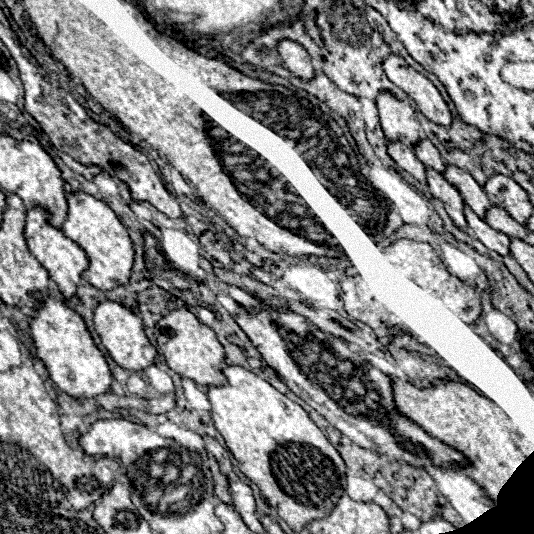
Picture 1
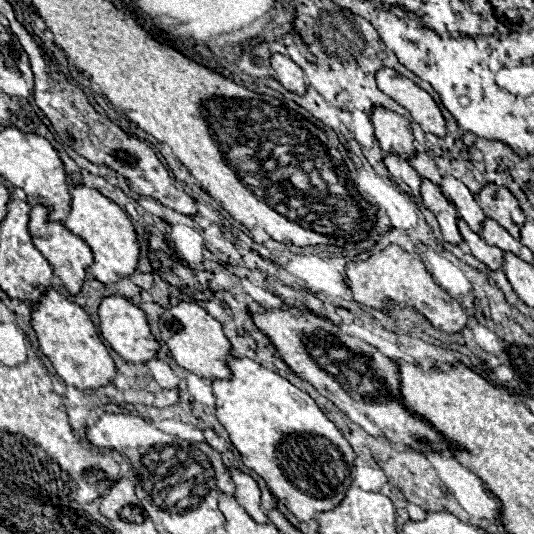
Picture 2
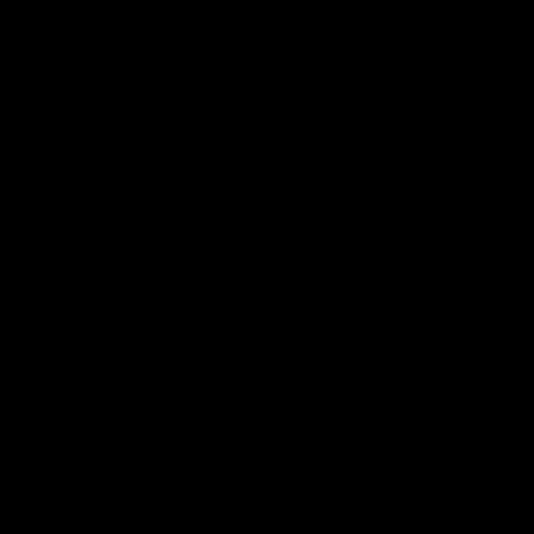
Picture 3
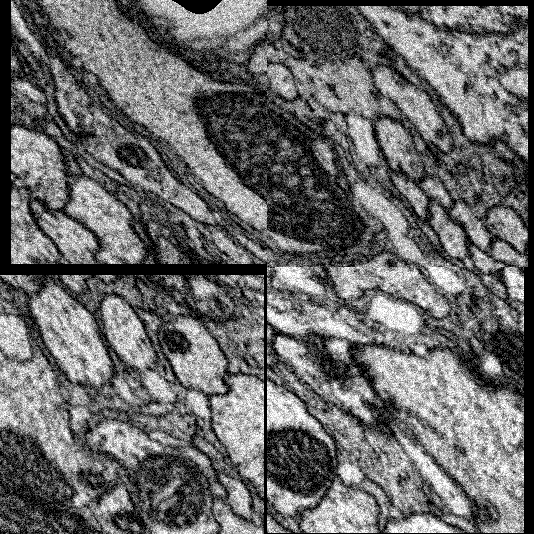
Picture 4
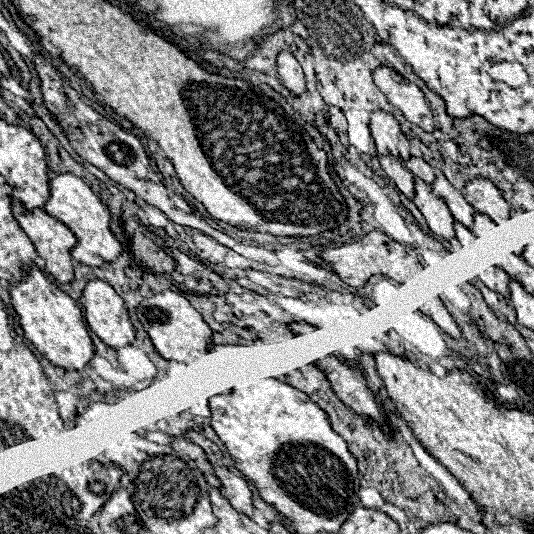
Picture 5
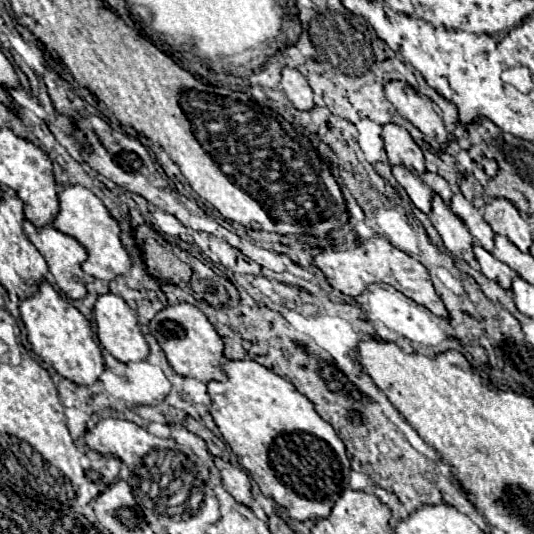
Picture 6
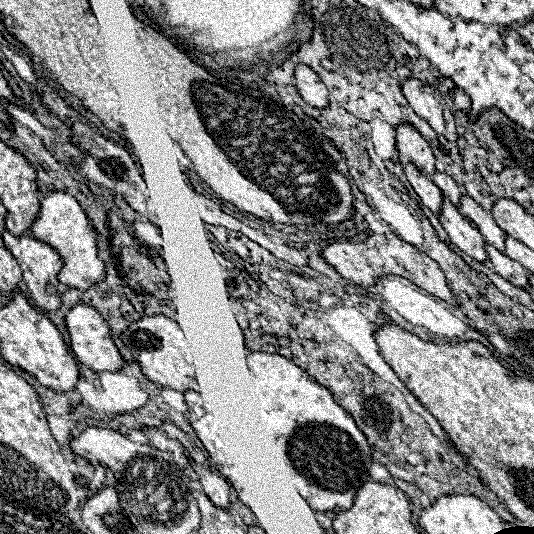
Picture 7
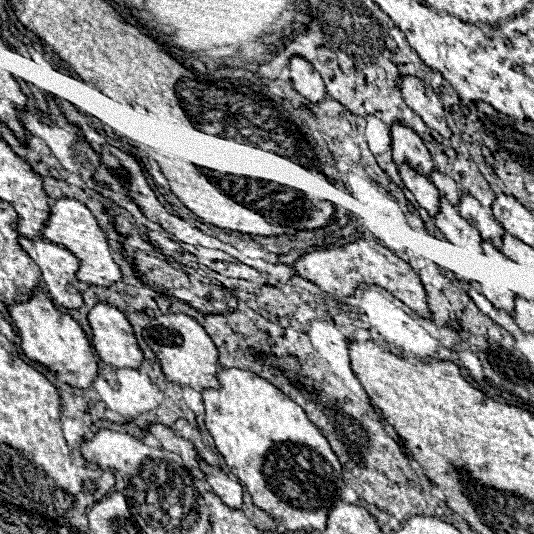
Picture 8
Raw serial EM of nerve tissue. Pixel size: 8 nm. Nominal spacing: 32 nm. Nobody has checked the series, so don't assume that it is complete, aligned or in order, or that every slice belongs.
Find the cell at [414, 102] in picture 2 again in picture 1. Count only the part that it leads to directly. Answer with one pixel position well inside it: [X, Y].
[430, 100]

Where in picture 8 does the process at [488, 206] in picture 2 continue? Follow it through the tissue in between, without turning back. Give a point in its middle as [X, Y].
[520, 222]

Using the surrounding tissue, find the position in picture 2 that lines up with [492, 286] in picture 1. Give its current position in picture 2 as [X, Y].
[480, 299]

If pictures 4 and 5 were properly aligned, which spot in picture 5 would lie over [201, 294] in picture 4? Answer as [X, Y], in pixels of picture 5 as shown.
[186, 272]

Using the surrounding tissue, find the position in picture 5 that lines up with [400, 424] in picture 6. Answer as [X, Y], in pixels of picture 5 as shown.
[408, 439]

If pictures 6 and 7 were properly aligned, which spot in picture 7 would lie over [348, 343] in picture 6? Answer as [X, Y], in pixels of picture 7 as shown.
[367, 335]

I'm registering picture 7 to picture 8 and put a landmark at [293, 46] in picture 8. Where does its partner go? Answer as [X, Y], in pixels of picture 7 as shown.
[300, 58]

